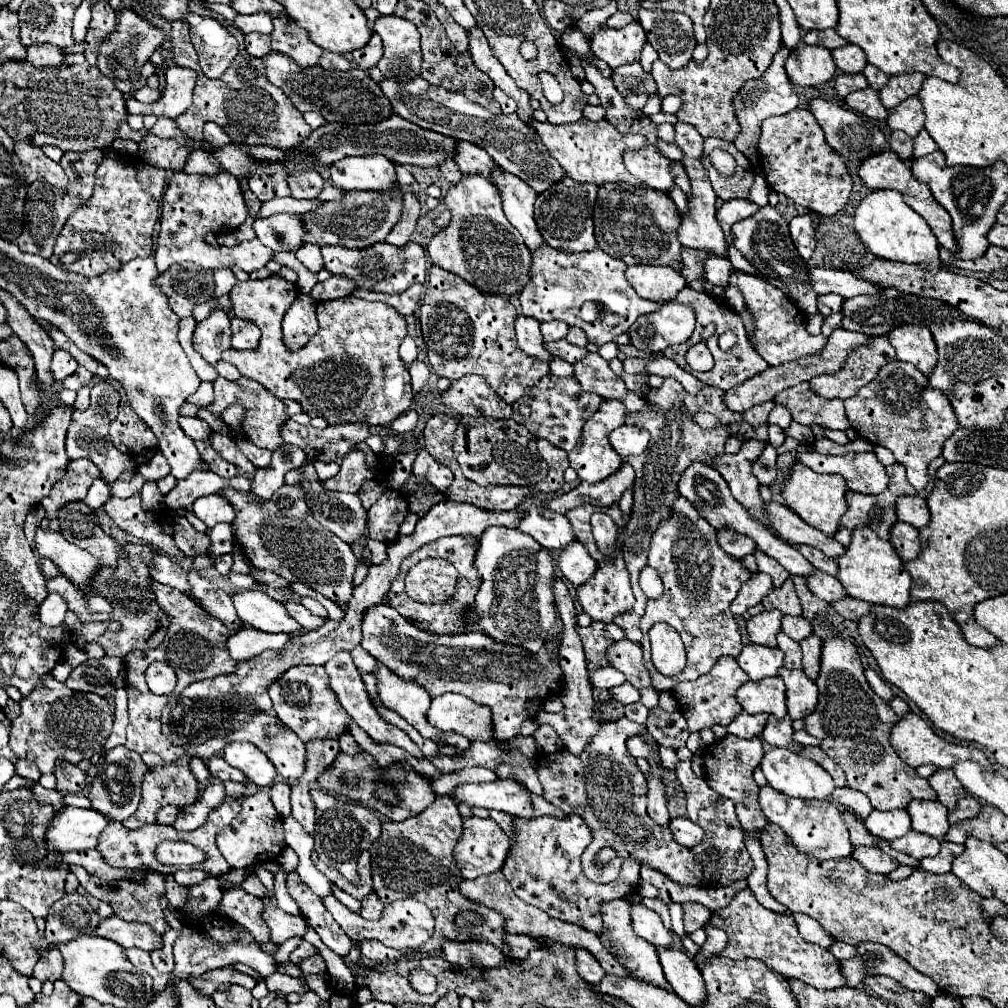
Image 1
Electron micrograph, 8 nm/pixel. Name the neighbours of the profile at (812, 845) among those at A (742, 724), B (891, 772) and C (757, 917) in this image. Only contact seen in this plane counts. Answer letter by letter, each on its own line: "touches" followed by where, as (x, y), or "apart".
A: apart
B: apart
C: apart

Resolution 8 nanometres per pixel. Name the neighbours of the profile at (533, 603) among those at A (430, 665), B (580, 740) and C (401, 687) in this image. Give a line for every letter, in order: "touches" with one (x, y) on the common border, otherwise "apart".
A: touches (510, 643)
B: touches (553, 596)
C: apart

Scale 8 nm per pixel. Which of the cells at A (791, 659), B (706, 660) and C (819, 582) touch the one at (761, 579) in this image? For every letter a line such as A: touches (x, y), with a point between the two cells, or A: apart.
A: apart
B: touches (736, 594)
C: apart

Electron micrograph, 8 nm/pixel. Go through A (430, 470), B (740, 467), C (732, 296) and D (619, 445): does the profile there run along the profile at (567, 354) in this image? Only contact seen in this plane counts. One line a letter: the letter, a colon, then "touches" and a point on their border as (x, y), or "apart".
A: apart
B: apart
C: apart
D: apart

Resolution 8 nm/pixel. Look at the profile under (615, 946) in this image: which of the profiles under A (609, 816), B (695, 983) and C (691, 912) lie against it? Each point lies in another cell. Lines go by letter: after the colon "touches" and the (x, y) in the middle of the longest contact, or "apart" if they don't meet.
A: apart
B: touches (662, 970)
C: apart

